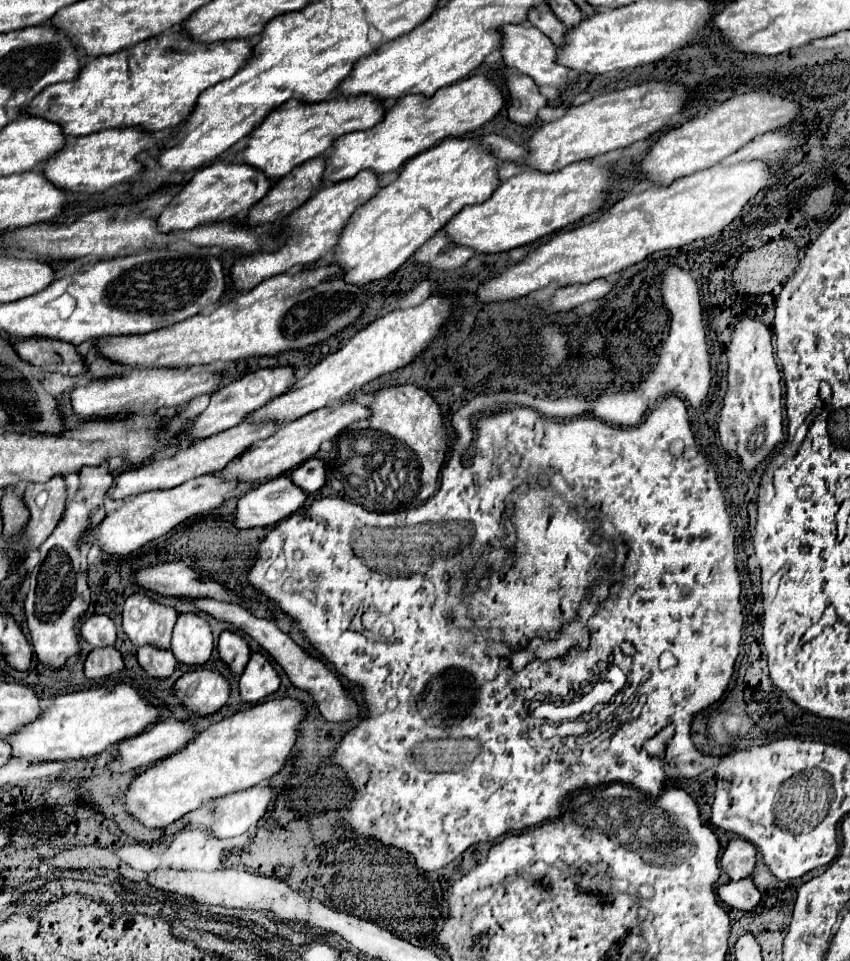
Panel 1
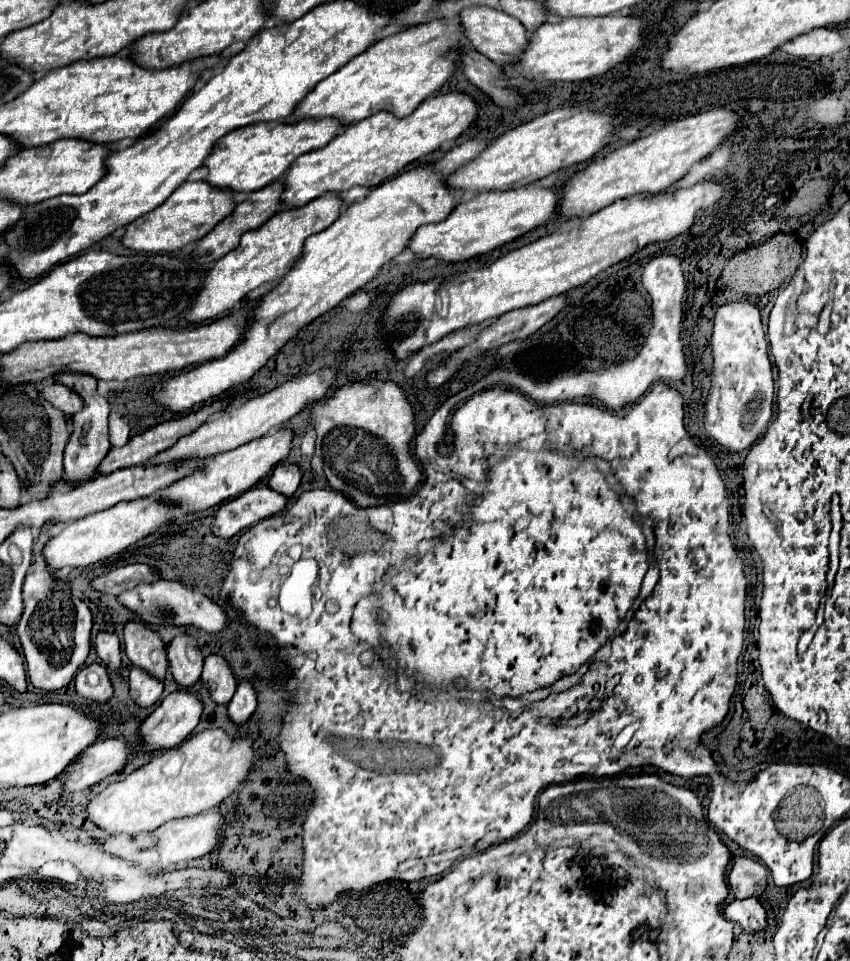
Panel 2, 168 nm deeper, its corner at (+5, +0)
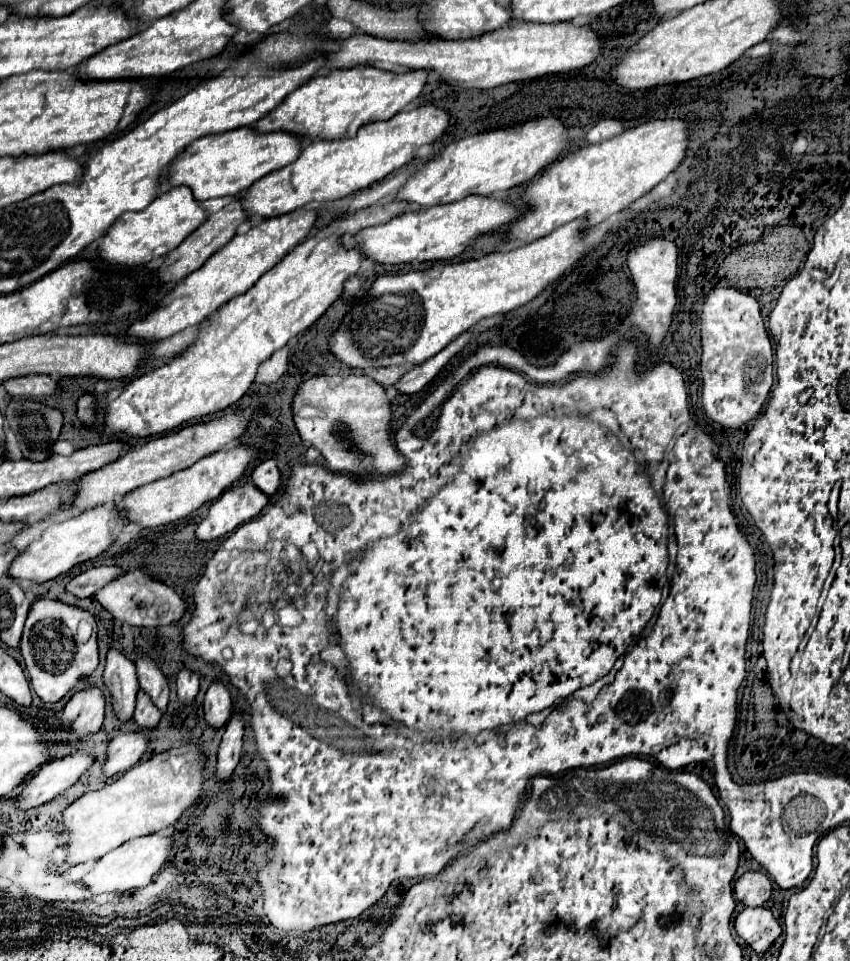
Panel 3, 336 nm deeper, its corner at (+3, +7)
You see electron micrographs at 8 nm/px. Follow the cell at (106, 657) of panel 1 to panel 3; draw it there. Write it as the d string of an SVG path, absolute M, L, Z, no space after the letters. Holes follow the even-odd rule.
M89 685L87 689L73 693L73 697L67 701L61 713L63 725L71 725L77 733L75 739L79 741L85 741L91 733L95 733L103 725L103 717L105 695L97 685Z

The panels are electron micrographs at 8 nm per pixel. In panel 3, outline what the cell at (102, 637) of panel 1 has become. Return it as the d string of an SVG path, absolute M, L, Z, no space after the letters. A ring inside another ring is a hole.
M111 647L107 651L107 665L105 665L105 673L103 673L103 683L111 695L113 711L117 713L117 717L123 721L131 719L133 709L135 709L135 695L139 691L139 683L137 683L133 661L129 661L119 649Z

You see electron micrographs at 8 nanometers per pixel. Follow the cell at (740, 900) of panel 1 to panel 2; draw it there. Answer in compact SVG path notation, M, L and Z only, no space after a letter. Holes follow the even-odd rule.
M757 898L735 900L725 906L723 914L727 916L727 920L739 924L743 928L743 932L747 932L747 934L757 934L757 932L765 930L765 926L767 926L765 908L761 906L761 902Z

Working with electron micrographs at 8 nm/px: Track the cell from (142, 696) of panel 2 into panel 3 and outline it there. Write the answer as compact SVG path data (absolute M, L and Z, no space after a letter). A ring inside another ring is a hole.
M137 693L137 705L135 705L133 719L141 727L155 727L161 719L161 711L157 709L157 705L153 705L153 701L149 701L149 697L145 697L143 693Z

